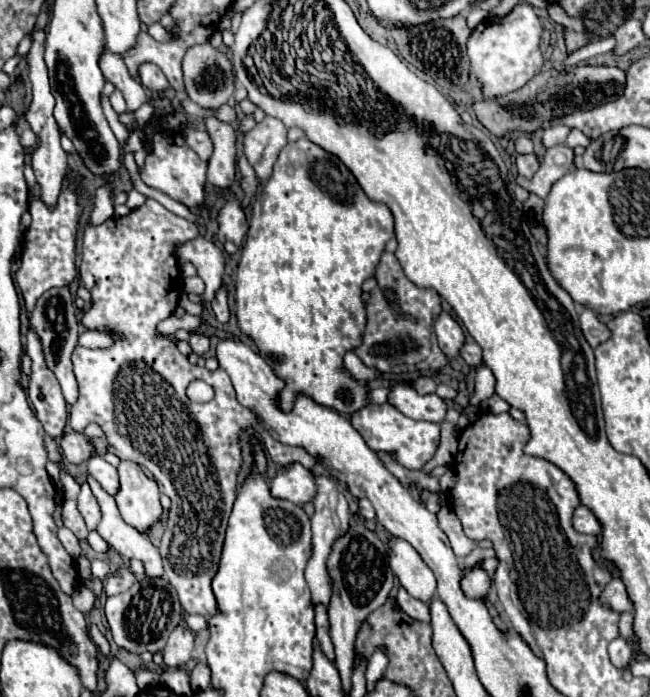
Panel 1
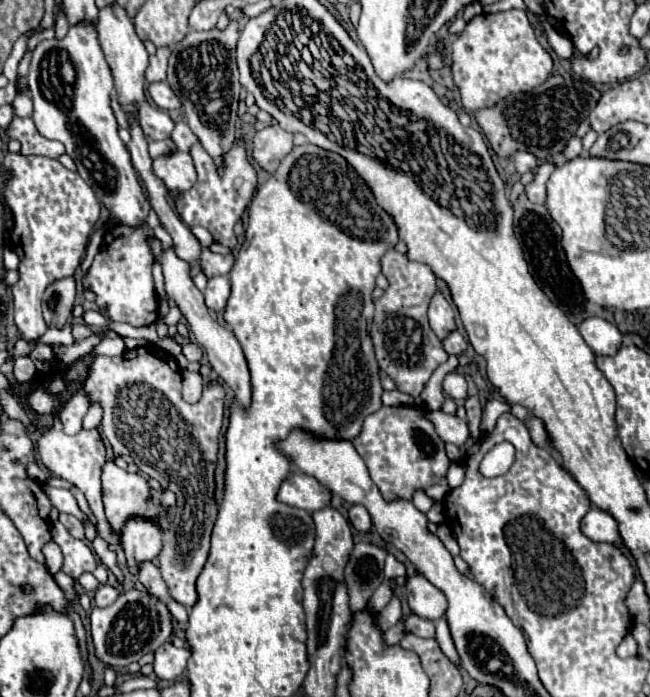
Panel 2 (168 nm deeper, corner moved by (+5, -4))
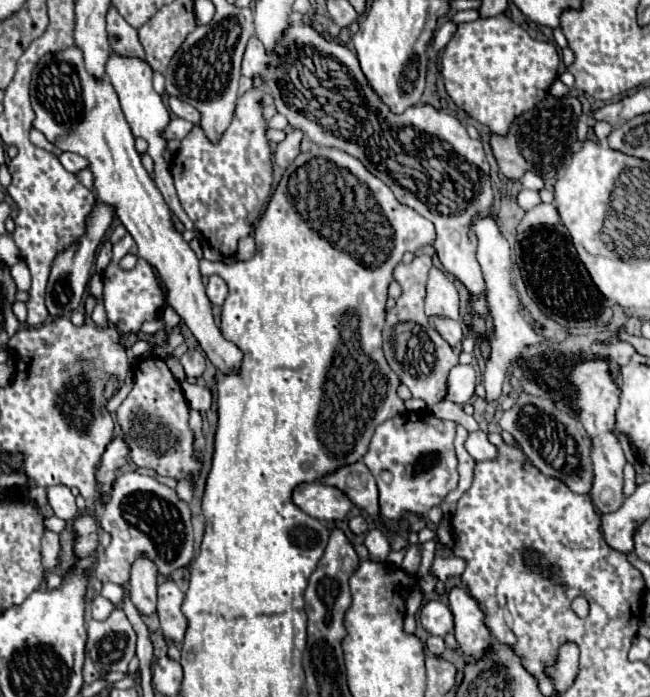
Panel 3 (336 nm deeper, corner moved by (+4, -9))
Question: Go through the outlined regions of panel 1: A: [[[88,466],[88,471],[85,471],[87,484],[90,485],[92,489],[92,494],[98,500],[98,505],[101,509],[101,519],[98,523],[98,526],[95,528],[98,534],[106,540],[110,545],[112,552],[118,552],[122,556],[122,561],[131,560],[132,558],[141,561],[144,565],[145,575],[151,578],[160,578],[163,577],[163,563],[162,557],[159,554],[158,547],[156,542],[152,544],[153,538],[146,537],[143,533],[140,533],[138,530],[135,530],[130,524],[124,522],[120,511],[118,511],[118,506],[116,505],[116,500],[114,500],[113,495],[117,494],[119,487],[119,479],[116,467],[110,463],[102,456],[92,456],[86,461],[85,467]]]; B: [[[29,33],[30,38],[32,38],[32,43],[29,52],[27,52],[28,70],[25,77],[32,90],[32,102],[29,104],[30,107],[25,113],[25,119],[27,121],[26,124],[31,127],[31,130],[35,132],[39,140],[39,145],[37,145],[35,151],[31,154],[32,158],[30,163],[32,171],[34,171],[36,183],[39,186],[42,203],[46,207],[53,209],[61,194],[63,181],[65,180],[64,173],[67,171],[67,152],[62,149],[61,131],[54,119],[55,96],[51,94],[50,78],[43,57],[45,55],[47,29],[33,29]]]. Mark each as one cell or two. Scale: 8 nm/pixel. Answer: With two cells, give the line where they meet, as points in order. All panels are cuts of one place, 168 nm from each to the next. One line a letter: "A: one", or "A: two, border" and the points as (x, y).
A: two, border (86, 475), (92, 476), (103, 489), (112, 495)
B: one

